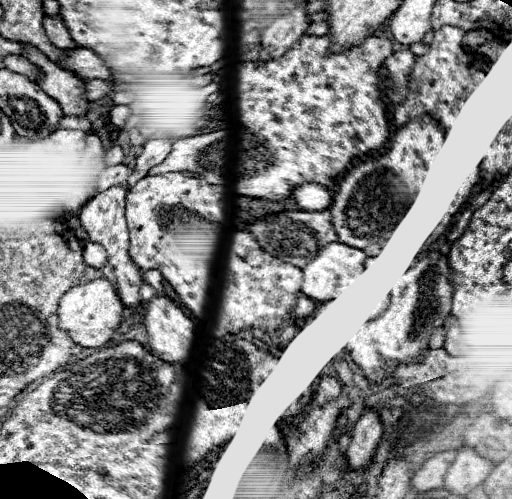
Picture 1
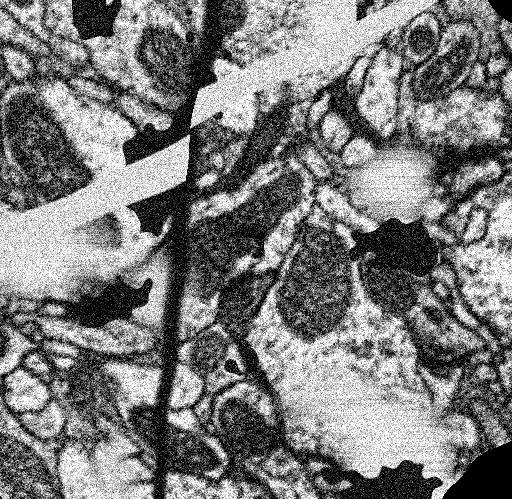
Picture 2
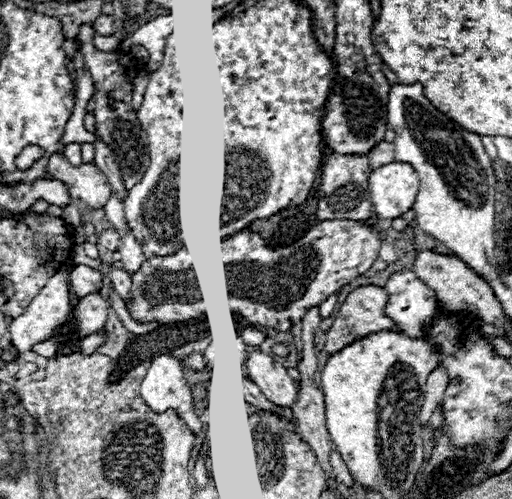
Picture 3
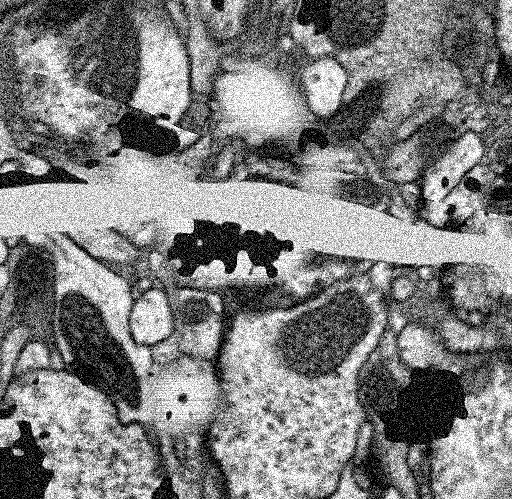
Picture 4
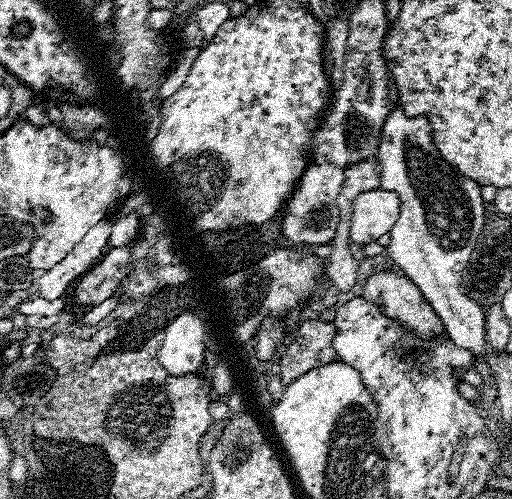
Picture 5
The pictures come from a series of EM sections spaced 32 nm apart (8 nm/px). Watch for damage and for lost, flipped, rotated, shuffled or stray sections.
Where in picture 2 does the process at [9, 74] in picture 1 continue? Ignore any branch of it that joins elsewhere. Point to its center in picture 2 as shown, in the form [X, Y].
[449, 64]

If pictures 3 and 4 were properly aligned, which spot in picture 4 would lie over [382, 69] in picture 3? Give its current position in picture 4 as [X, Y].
[158, 439]

